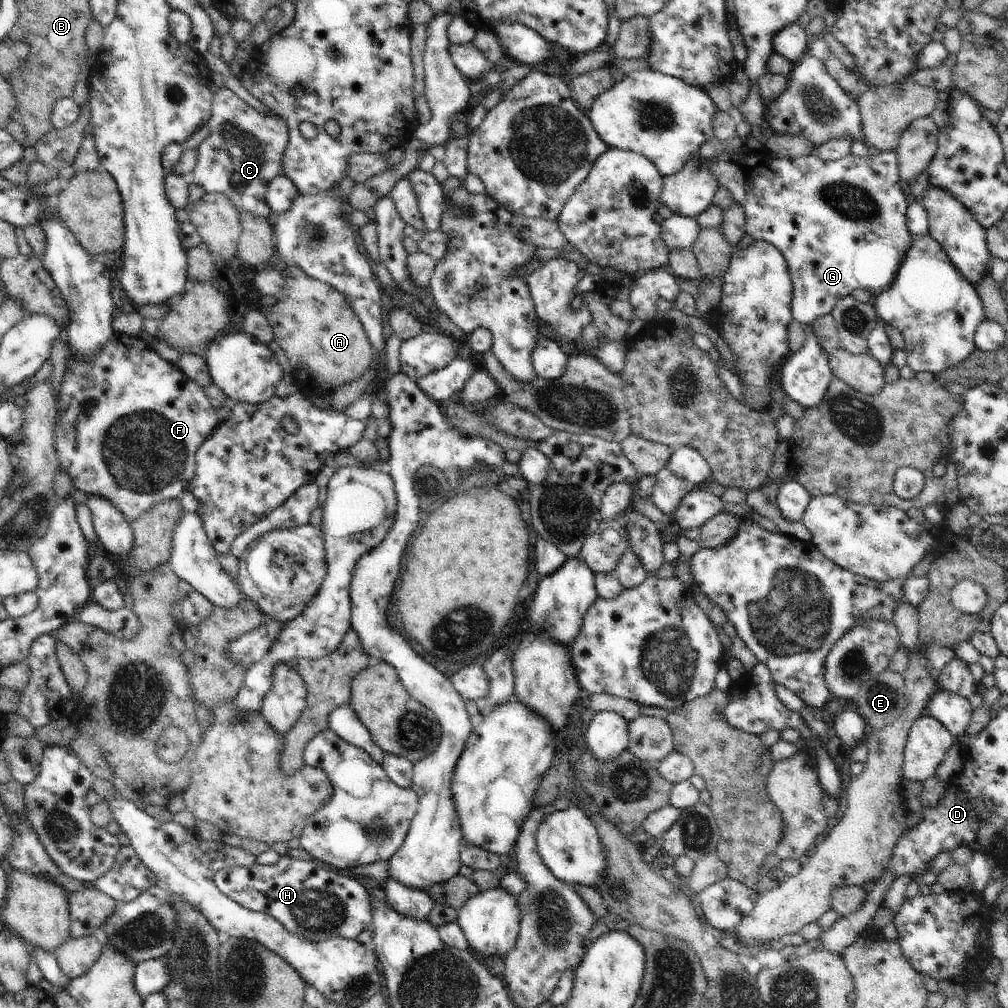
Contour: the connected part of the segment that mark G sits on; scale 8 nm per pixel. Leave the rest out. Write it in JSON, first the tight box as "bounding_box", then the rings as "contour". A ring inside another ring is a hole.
{"bounding_box":[708,147,913,325],"contour":[[[762,147],[758,150],[744,150],[732,154],[722,153],[708,162],[711,164],[713,173],[717,176],[719,186],[725,186],[725,189],[734,197],[734,201],[739,202],[744,207],[747,234],[750,234],[756,241],[766,241],[773,244],[787,260],[793,284],[791,311],[793,318],[798,322],[803,325],[813,323],[817,318],[830,313],[836,302],[846,295],[850,295],[853,290],[869,290],[877,296],[893,285],[907,250],[913,243],[913,236],[907,229],[906,215],[909,203],[906,194],[900,187],[900,181],[902,180],[899,177],[898,153],[895,150],[881,152],[871,150],[870,154],[864,157],[859,157],[859,155],[850,152],[838,160],[824,161],[812,154],[797,159],[790,157],[778,158]]]}

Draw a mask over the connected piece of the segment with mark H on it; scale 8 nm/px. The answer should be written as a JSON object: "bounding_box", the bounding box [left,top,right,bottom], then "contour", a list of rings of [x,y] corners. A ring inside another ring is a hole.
{"bounding_box":[213,855,373,942],"contour":[[[287,855],[273,865],[261,865],[255,862],[252,866],[224,867],[213,878],[218,890],[229,896],[234,902],[247,909],[269,914],[292,934],[299,934],[309,941],[322,942],[334,937],[356,939],[363,930],[370,928],[373,919],[371,895],[350,872],[343,872],[327,866],[318,866],[317,861],[303,861]]]}

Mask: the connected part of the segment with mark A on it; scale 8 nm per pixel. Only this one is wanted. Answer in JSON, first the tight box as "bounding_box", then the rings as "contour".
{"bounding_box":[265,265,373,397],"contour":[[[288,265],[281,273],[285,276],[284,286],[275,294],[276,303],[265,309],[265,315],[271,324],[276,344],[290,361],[299,392],[308,397],[327,396],[338,386],[358,380],[372,364],[373,348],[364,325],[356,318],[346,297],[332,285],[308,276],[298,265]]]}

